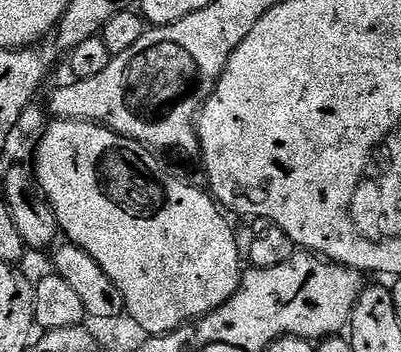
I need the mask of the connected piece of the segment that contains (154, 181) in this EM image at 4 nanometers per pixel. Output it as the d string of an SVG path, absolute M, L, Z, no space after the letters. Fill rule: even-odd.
M53 120L48 123L45 134L42 136L35 153L35 181L41 188L45 199L51 204L51 208L57 217L57 224L62 235L65 234L72 245L83 248L87 256L95 259L95 264L107 272L119 292L125 297L125 314L132 317L139 326L146 330L149 336L170 334L183 325L192 323L202 318L204 314L210 314L215 308L219 308L239 288L243 273L243 250L237 247L237 238L229 227L229 222L224 218L222 207L204 189L192 186L181 178L176 178L159 159L154 151L144 142L137 142L133 138L124 138L122 134L116 134L114 130L108 130L106 126L98 126L95 122L67 122Z

